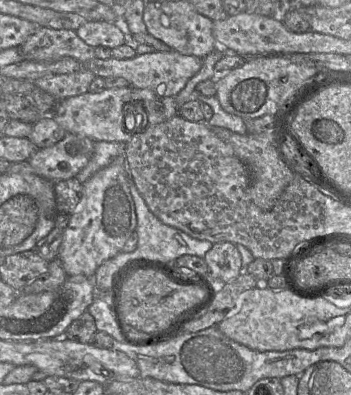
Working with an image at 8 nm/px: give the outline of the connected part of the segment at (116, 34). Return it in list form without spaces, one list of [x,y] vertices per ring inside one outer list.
[[[87,21],[76,30],[76,33],[85,43],[93,47],[107,46],[113,49],[126,42],[126,35],[120,23]]]

